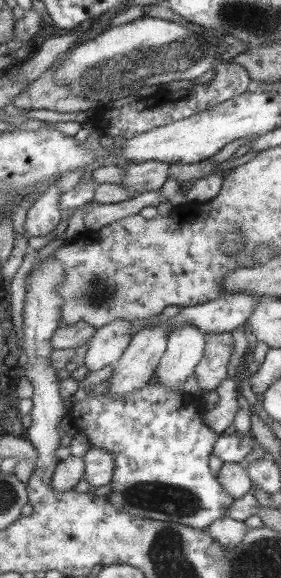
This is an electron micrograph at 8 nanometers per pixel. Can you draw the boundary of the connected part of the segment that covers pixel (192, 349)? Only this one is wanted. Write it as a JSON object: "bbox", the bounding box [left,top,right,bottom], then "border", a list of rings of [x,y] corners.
{"bbox":[154,323,204,391],"border":[[[182,323],[182,325],[172,325],[170,335],[167,337],[167,349],[159,359],[159,365],[155,368],[154,376],[159,378],[160,385],[172,391],[182,390],[184,381],[192,375],[196,364],[200,361],[204,349],[204,337],[192,323]]]}

